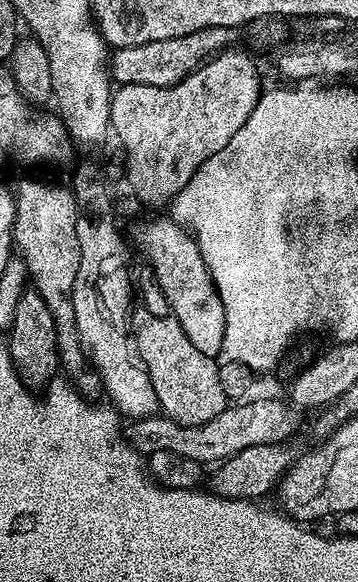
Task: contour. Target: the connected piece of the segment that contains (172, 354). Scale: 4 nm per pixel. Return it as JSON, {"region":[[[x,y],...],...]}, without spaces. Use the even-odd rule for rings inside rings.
{"region":[[[140,310],[137,314],[135,311],[134,337],[138,352],[148,369],[150,384],[154,384],[159,409],[167,417],[182,425],[200,426],[207,424],[230,406],[230,399],[226,396],[226,392],[222,392],[222,380],[217,359],[198,352],[198,348],[194,348],[194,344],[190,344],[190,336],[186,336],[186,332],[182,332],[182,324],[178,324],[176,318],[171,316],[159,318],[158,315],[151,314],[148,310]]]}

